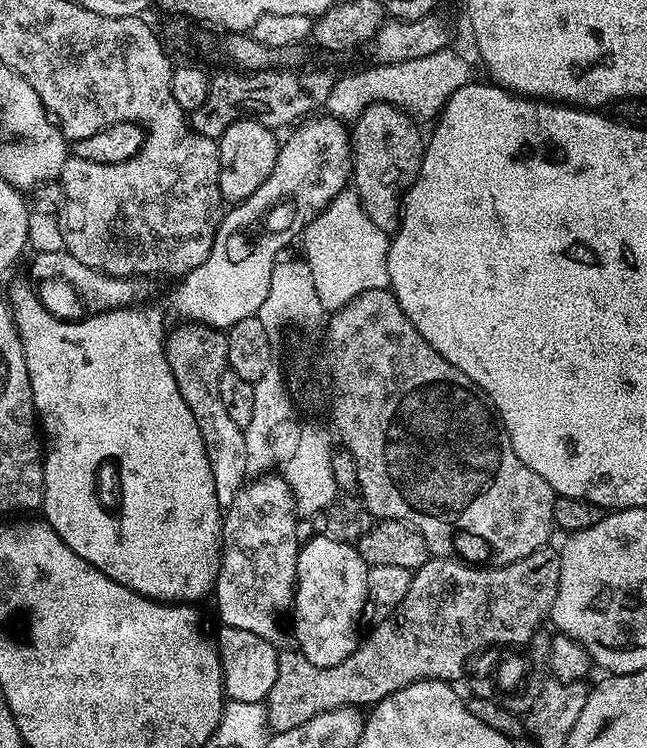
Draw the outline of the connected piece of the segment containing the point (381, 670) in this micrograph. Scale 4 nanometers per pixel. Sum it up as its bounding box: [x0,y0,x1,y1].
[266,546,560,731]

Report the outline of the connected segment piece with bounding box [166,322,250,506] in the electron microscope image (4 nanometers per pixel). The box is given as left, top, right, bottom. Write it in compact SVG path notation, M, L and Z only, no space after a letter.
M184 322L181 325L181 328L176 328L173 332L171 329L166 336L170 370L174 370L174 382L178 382L178 390L182 390L186 406L190 406L194 422L198 422L198 430L206 446L206 458L210 458L218 502L221 506L227 506L234 502L238 490L244 487L250 476L244 429L234 426L230 413L222 403L222 393L218 390L222 374L229 371L228 338L219 327L208 322Z

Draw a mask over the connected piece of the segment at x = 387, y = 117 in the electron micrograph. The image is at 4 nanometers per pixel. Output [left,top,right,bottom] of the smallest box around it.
[350,103,425,234]

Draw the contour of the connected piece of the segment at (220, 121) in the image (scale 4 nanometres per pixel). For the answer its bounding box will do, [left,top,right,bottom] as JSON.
[190,68,333,141]

